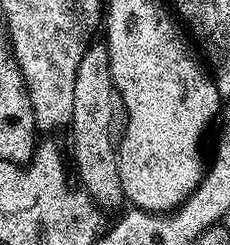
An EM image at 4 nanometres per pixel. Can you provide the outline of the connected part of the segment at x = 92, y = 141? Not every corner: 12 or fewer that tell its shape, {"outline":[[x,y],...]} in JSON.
{"outline":[[107,43],[74,82],[70,160],[96,205],[126,204],[120,139],[128,111]]}

